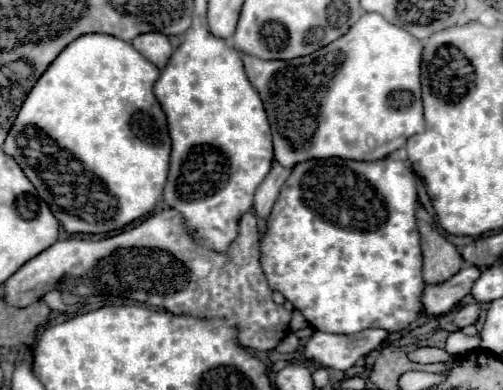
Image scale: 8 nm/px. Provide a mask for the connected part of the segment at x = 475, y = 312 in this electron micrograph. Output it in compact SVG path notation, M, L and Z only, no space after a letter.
M466 304L456 312L454 324L456 324L456 328L470 326L470 324L474 324L478 320L478 316L480 316L480 306L478 304Z

